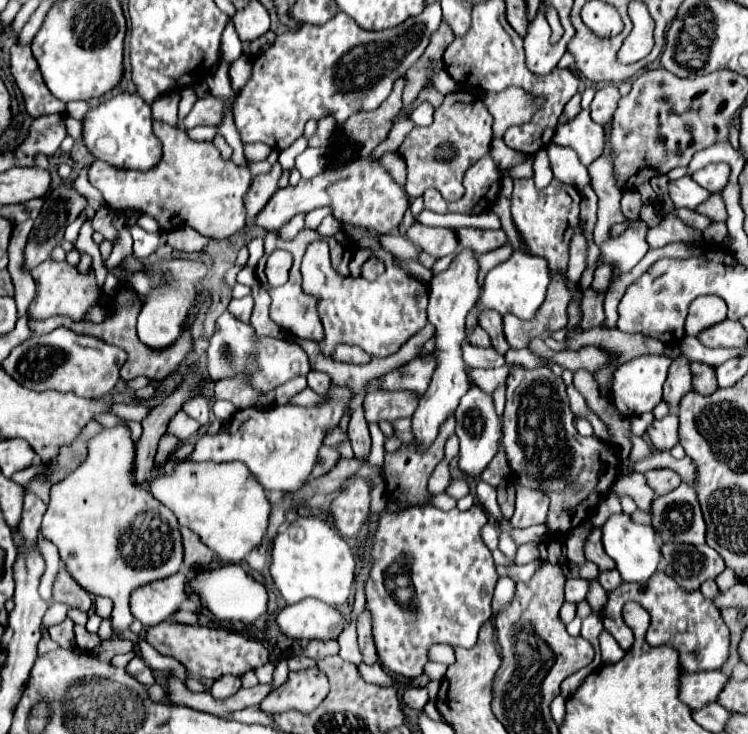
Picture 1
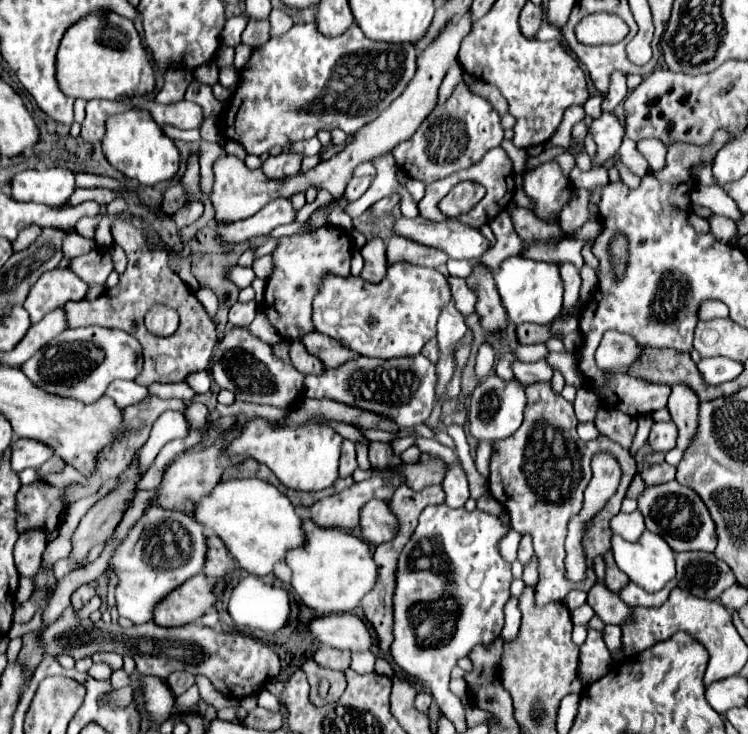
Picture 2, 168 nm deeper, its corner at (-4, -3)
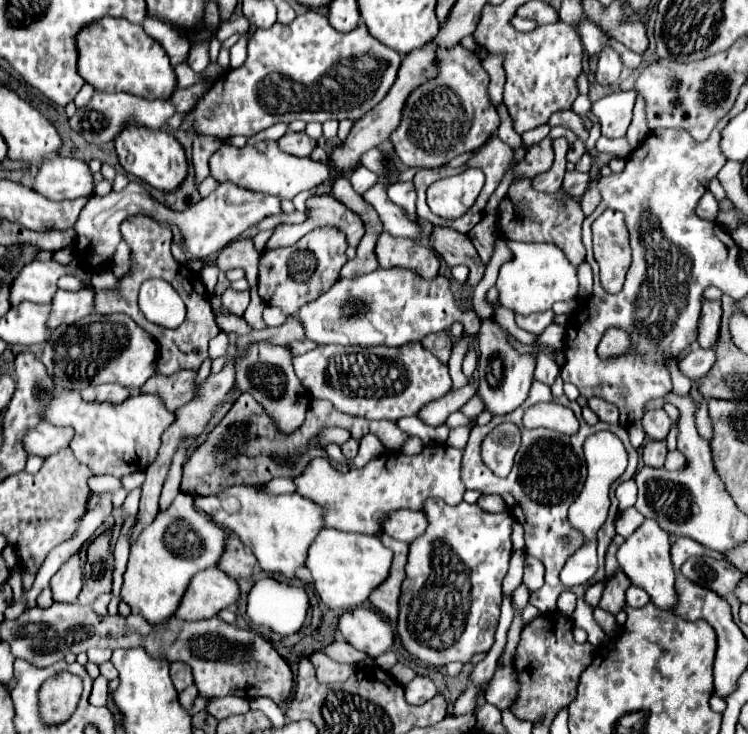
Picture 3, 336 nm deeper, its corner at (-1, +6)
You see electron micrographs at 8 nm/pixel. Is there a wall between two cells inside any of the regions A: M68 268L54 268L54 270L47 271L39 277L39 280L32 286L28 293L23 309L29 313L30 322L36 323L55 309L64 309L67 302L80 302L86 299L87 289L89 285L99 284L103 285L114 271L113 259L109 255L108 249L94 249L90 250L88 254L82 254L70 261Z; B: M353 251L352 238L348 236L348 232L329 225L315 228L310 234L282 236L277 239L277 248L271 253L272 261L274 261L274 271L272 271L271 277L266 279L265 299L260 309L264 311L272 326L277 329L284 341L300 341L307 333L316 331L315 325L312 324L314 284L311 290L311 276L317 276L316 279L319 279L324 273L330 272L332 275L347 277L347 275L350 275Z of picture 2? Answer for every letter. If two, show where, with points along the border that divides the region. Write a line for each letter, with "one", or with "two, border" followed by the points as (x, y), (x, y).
A: two, border (69, 267), (79, 276), (88, 285)
B: one

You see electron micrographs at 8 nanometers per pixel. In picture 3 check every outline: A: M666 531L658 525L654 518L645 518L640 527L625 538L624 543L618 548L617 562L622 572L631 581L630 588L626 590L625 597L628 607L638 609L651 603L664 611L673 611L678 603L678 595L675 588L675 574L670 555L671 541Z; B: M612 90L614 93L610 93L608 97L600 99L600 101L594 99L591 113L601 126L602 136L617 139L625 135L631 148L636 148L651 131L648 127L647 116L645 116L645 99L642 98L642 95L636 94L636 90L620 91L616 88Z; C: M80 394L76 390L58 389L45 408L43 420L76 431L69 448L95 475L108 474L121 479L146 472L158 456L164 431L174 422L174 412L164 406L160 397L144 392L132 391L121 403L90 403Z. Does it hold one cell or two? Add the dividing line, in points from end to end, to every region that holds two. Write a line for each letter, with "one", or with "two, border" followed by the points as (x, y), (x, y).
A: two, border (631, 584), (642, 588), (649, 596), (650, 602)
B: two, border (637, 94), (632, 107), (632, 120), (625, 135)
C: one

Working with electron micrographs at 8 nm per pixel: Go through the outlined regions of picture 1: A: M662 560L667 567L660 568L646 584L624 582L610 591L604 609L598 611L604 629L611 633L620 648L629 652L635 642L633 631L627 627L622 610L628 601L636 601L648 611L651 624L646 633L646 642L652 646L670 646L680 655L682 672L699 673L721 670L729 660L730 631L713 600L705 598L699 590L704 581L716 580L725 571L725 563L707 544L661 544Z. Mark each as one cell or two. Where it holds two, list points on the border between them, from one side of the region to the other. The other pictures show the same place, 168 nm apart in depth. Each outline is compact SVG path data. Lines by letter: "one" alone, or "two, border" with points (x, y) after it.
A: two, border (663, 568), (663, 571), (684, 591), (698, 591)

